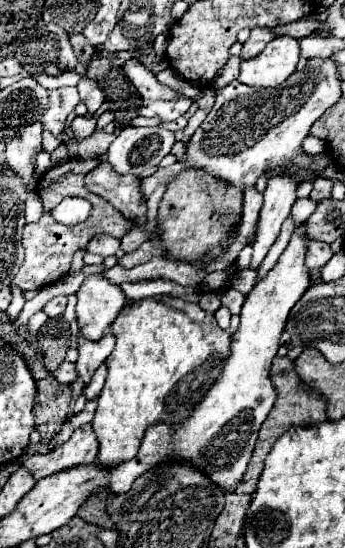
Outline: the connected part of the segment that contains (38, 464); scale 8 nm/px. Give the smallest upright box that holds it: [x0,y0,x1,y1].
[23,424,99,480]

